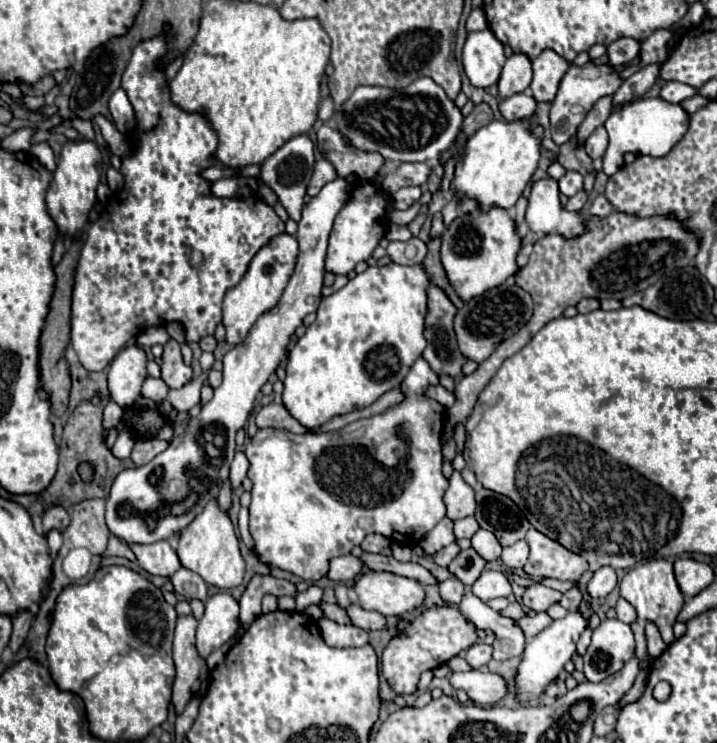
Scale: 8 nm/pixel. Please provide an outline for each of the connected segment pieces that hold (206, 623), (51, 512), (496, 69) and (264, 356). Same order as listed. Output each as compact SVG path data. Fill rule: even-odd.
M216 593L206 601L204 617L198 621L196 647L202 657L232 639L238 631L238 601L228 593Z
M50 507L50 509L46 509L46 513L42 517L42 525L44 525L44 533L46 535L52 529L64 533L68 529L68 525L70 525L70 517L68 517L68 513L62 507Z
M490 29L468 35L462 51L462 65L474 87L486 89L494 85L502 73L504 61L504 47Z
M338 177L338 181L324 185L318 197L312 197L312 201L306 203L296 233L300 245L296 269L286 285L280 303L254 323L248 337L240 345L232 347L226 353L222 385L214 389L214 397L202 407L200 415L190 419L184 433L176 435L168 443L168 449L156 455L150 463L124 469L116 475L106 499L106 525L110 533L116 535L122 543L150 545L164 541L172 533L186 529L194 521L194 517L202 513L206 503L218 497L218 491L228 477L228 469L236 453L236 431L246 425L260 387L286 357L290 335L298 325L302 325L302 319L308 313L318 309L322 301L328 237L336 215L348 199L350 185Z

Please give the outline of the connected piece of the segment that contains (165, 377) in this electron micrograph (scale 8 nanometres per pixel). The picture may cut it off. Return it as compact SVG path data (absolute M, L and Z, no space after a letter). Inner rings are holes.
M170 339L164 345L164 355L162 355L162 365L160 365L160 373L162 373L162 381L170 387L170 389L178 389L182 387L186 381L192 379L192 369L184 363L182 353L180 353L180 345Z

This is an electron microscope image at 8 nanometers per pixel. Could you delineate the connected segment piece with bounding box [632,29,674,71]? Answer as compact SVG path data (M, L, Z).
M660 29L658 33L652 33L652 35L642 43L638 63L634 63L632 69L638 71L638 69L644 69L646 65L652 65L652 63L664 63L666 57L668 57L666 43L670 41L672 35L674 35L674 33L672 33L672 31L666 31L666 29Z

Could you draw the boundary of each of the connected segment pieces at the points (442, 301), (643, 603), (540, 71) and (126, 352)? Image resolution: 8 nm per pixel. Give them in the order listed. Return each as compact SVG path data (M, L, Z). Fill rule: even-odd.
M432 285L428 291L428 317L426 317L426 331L424 331L428 347L424 349L422 355L426 357L426 361L430 363L430 367L436 375L448 375L452 379L462 375L462 367L468 361L468 357L460 351L458 341L456 341L454 317L456 317L456 307L450 303L450 299L444 295L442 289Z
M650 559L646 563L638 564L634 569L630 569L620 583L620 595L636 609L640 621L646 619L658 627L666 645L670 645L674 641L672 625L676 623L676 617L684 605L684 595L674 579L674 563L671 560Z
M554 51L540 53L540 57L536 57L532 61L534 77L530 83L530 91L532 91L534 99L540 103L550 103L556 97L558 85L560 85L564 73L568 71L568 67L570 67L570 63L562 57L558 57Z
M138 345L124 347L118 357L110 363L108 371L108 391L110 399L122 409L134 405L140 397L142 381L146 379L146 353Z

